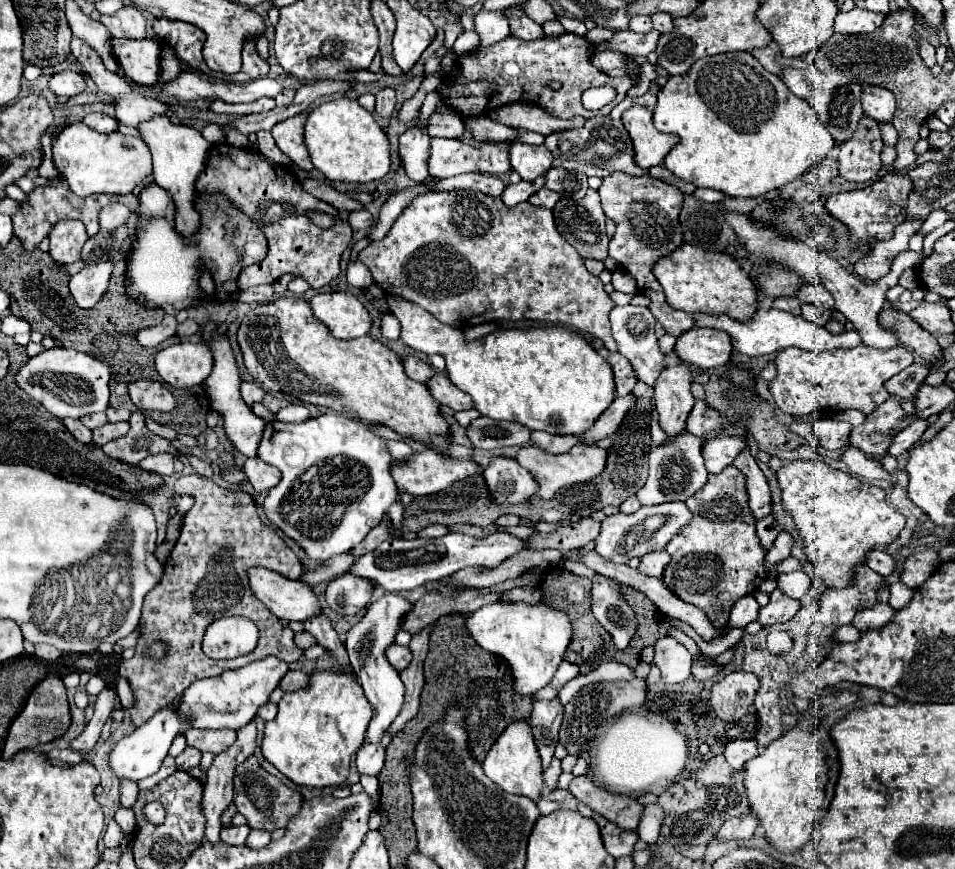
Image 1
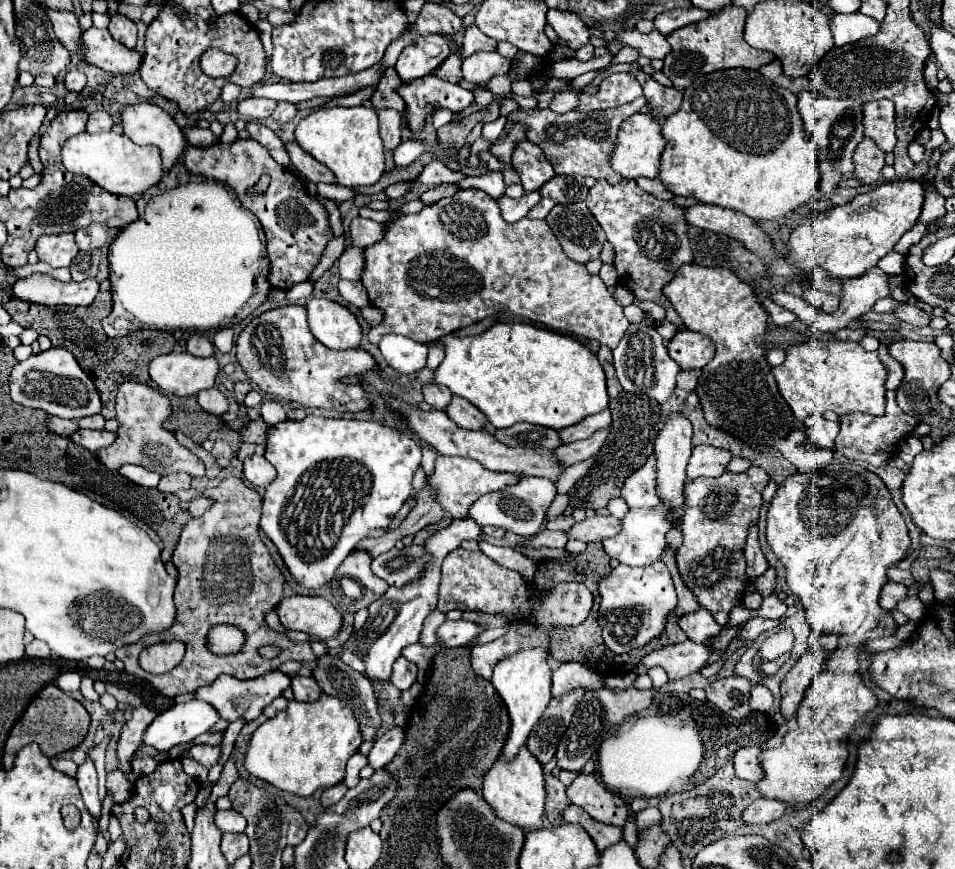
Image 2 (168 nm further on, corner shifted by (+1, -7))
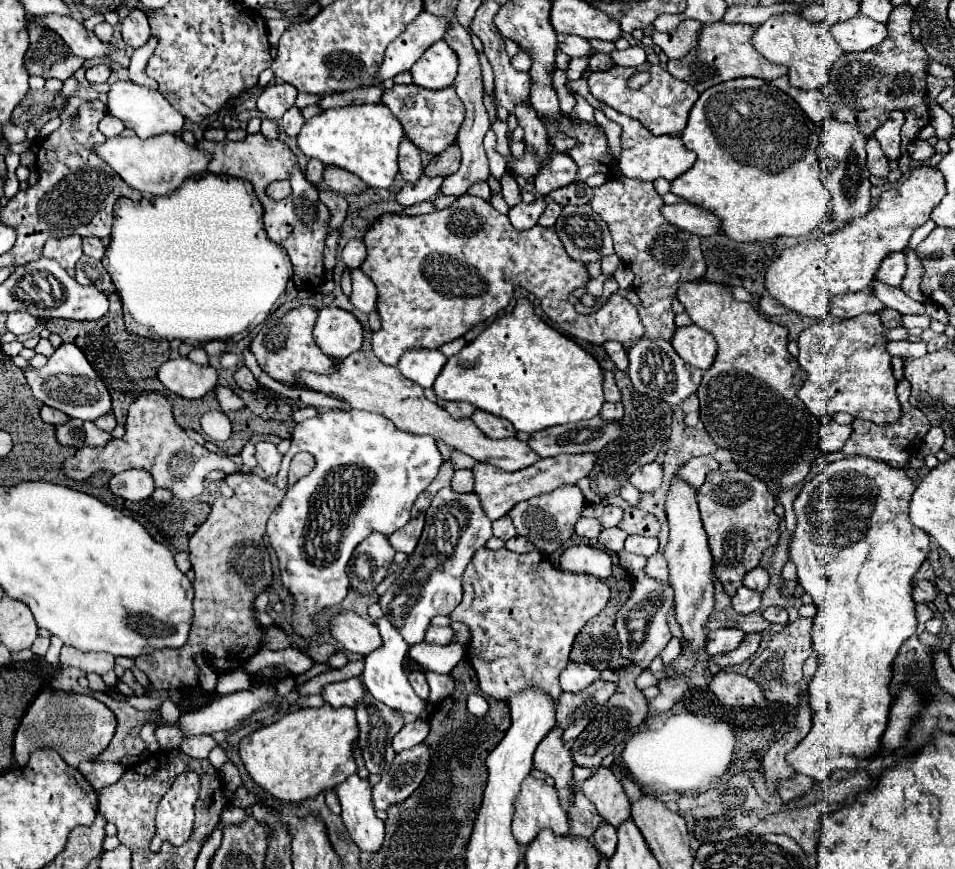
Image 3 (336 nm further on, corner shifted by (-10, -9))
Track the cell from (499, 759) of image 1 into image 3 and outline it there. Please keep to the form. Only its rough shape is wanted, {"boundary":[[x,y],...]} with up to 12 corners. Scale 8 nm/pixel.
{"boundary":[[528,775],[514,801],[512,833],[528,845],[542,829],[568,835],[558,791]]}

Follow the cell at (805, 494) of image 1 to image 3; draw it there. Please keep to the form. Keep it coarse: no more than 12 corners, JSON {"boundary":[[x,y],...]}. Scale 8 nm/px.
{"boundary":[[830,463],[788,559],[817,609],[796,773],[880,749],[930,537],[914,481]]}

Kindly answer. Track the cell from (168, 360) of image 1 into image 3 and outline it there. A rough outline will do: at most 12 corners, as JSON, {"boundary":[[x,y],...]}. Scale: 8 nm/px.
{"boundary":[[188,357],[160,365],[158,379],[184,399],[216,387],[218,371]]}

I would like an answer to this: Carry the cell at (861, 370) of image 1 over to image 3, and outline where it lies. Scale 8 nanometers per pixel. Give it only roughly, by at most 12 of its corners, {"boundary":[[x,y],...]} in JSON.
{"boundary":[[878,315],[798,337],[798,399],[878,425],[900,415]]}

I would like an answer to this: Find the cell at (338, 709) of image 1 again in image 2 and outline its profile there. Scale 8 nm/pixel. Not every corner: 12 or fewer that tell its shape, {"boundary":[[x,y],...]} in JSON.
{"boundary":[[337,699],[291,701],[243,765],[309,797],[343,781],[359,723]]}

